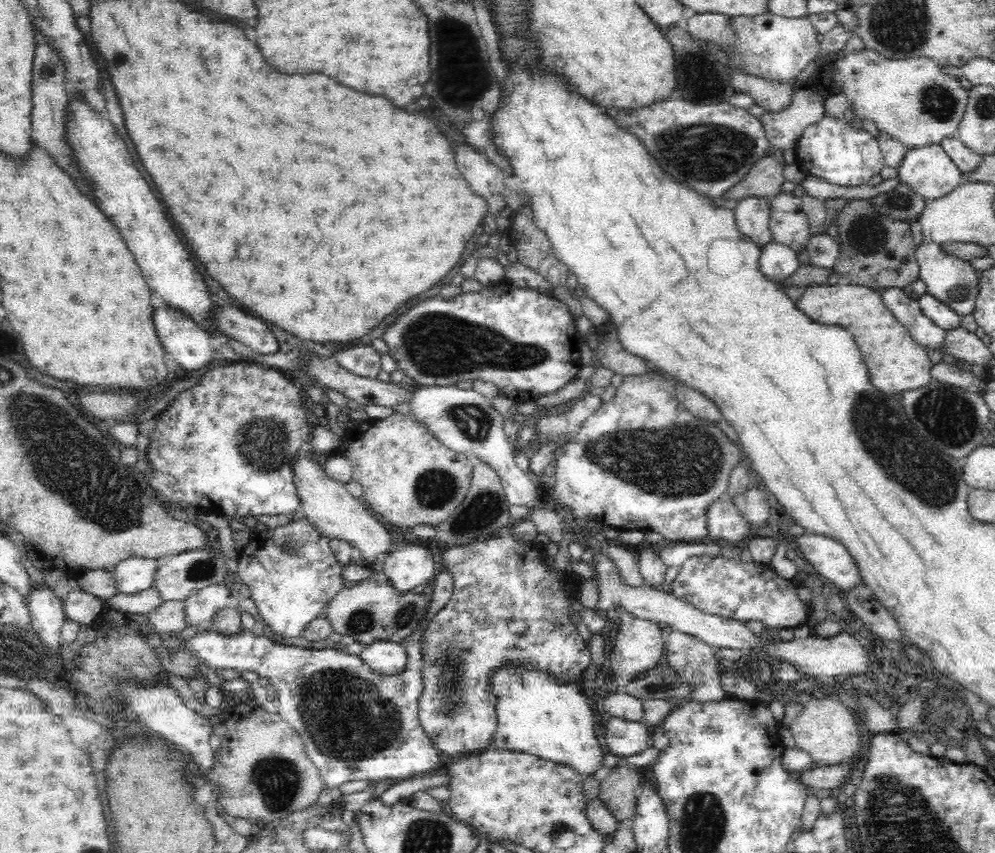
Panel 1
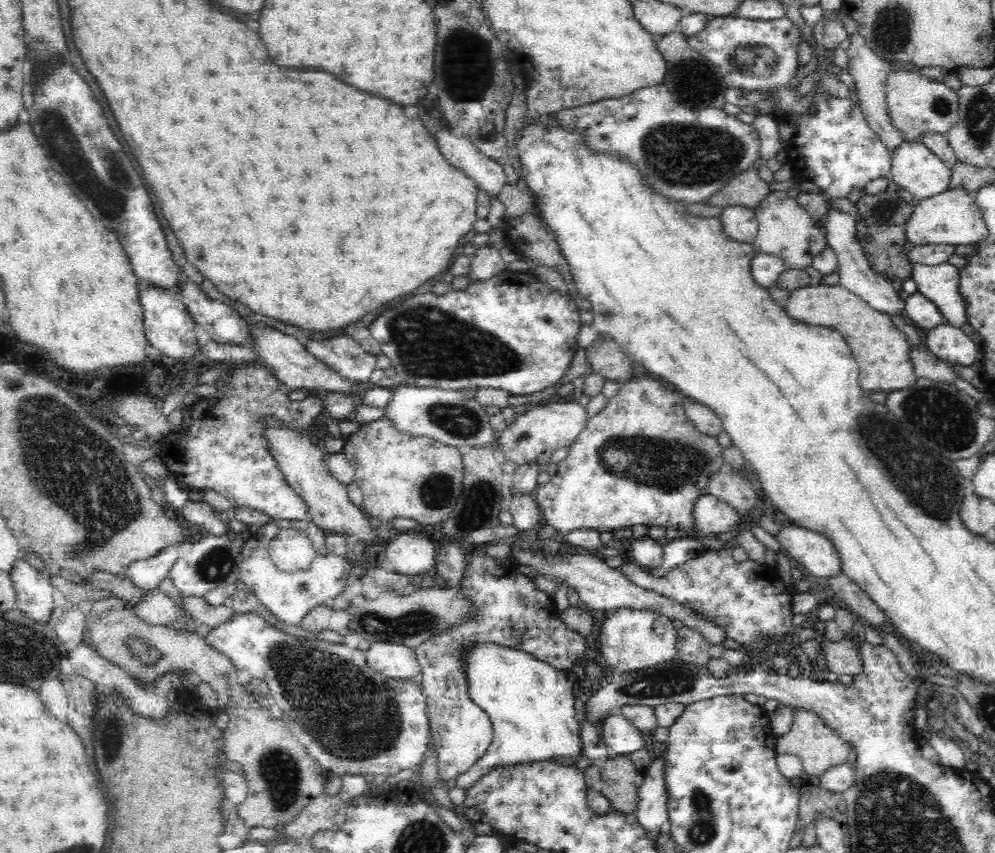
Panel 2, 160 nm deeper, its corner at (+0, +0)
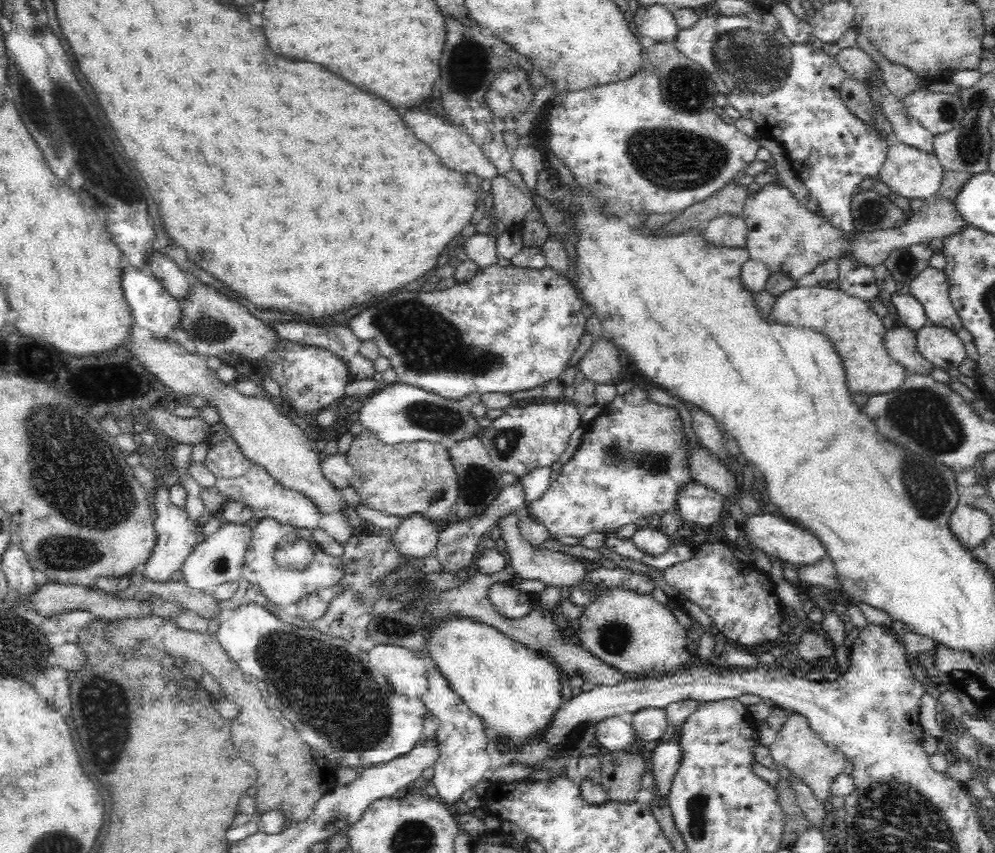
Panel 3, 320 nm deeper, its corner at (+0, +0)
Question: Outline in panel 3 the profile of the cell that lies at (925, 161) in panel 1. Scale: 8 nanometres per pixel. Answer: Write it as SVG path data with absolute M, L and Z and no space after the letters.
M894 140L891 141L887 158L879 173L878 180L884 183L892 192L908 199L930 199L940 190L945 169L941 166L936 155L930 155L908 146L908 143Z

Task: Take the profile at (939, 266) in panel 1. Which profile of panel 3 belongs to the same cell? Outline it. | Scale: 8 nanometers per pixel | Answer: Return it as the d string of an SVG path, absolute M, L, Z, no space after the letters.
M926 267L909 282L909 293L926 309L931 324L957 332L963 327L950 298L950 283L944 269Z

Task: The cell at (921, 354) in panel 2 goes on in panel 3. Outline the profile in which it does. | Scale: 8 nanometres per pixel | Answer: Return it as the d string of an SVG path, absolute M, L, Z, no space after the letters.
M896 325L888 330L884 343L886 343L891 357L904 366L906 377L912 375L928 377L934 372L935 364L919 353L918 347L916 347L916 337L912 330Z

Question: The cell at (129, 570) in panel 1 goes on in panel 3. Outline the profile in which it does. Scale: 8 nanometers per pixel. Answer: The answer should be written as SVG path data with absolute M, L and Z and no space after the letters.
M157 486L155 489L154 503L155 507L155 527L158 531L156 536L156 546L152 550L150 558L144 563L142 575L152 582L164 583L178 570L184 559L190 554L190 551L200 541L199 527L195 522L188 519L188 515L183 510L174 506L169 499L168 486Z

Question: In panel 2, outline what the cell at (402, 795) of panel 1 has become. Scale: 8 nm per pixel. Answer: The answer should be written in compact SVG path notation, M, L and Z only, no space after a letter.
M484 644L474 646L467 658L468 686L472 701L484 709L493 726L493 739L485 753L460 776L454 779L456 788L468 788L489 768L500 763L527 763L532 761L568 760L570 764L582 758L581 722L576 718L576 696L564 672L534 659L520 650Z

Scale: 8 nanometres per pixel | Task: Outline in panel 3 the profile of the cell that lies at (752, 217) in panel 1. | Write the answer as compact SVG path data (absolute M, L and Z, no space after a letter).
M724 213L713 218L702 227L702 234L707 242L716 246L731 248L745 247L748 240L748 225L742 215Z

